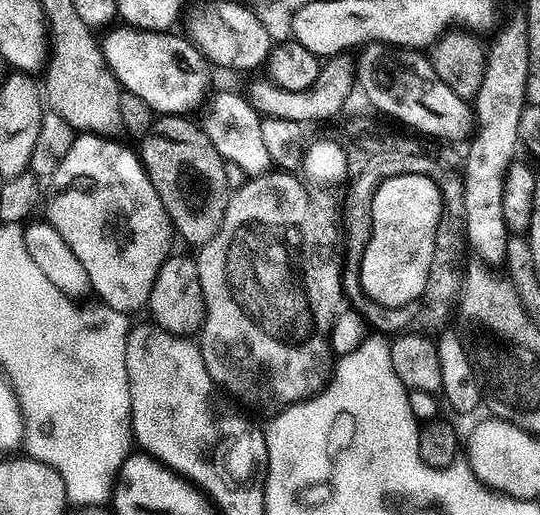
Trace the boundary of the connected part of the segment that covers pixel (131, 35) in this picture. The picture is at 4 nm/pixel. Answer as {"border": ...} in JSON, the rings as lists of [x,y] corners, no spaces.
{"border":[[[113,27],[111,29],[113,32],[108,37],[103,37],[102,51],[110,70],[116,75],[116,80],[120,83],[123,91],[130,94],[138,94],[138,98],[142,98],[146,102],[146,106],[152,108],[153,113],[165,116],[192,114],[192,111],[200,103],[203,105],[209,99],[208,71],[210,71],[210,65],[191,40],[183,35],[180,35],[181,37],[175,36],[175,31],[172,30],[147,32],[141,28],[119,27]]]}

